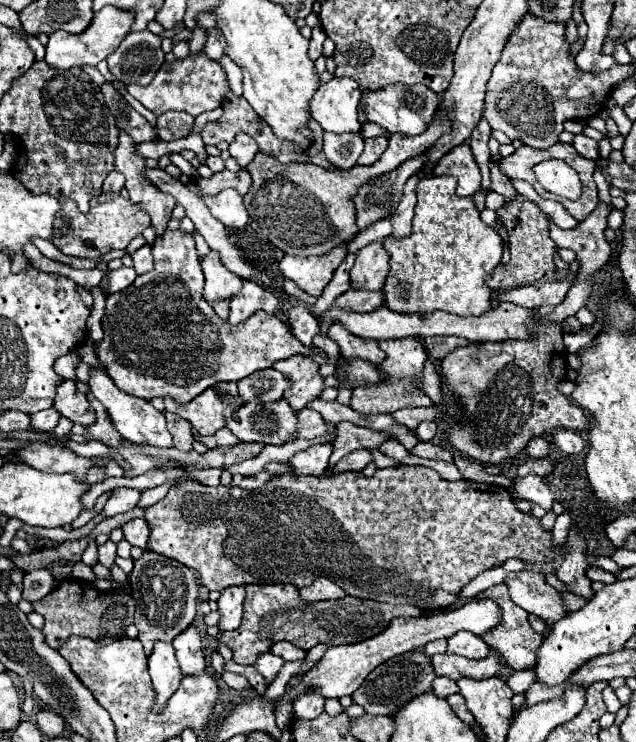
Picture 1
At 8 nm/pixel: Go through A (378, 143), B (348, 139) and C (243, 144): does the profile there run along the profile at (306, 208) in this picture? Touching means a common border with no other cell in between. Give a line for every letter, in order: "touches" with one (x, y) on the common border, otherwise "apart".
A: touches (379, 157)
B: touches (346, 168)
C: touches (252, 160)

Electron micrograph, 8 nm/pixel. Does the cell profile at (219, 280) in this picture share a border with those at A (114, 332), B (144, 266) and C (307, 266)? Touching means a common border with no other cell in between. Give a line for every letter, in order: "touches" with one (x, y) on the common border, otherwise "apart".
A: touches (203, 283)
B: apart
C: apart

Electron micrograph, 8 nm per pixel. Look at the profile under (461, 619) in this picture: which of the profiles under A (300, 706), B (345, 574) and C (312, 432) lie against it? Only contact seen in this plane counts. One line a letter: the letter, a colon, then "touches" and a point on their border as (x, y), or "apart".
A: touches (311, 687)
B: touches (441, 609)
C: apart

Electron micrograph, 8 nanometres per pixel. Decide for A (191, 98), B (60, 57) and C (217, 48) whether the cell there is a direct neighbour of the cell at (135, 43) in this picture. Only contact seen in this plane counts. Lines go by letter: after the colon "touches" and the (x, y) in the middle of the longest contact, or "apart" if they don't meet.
A: touches (151, 81)
B: touches (117, 45)
C: apart

